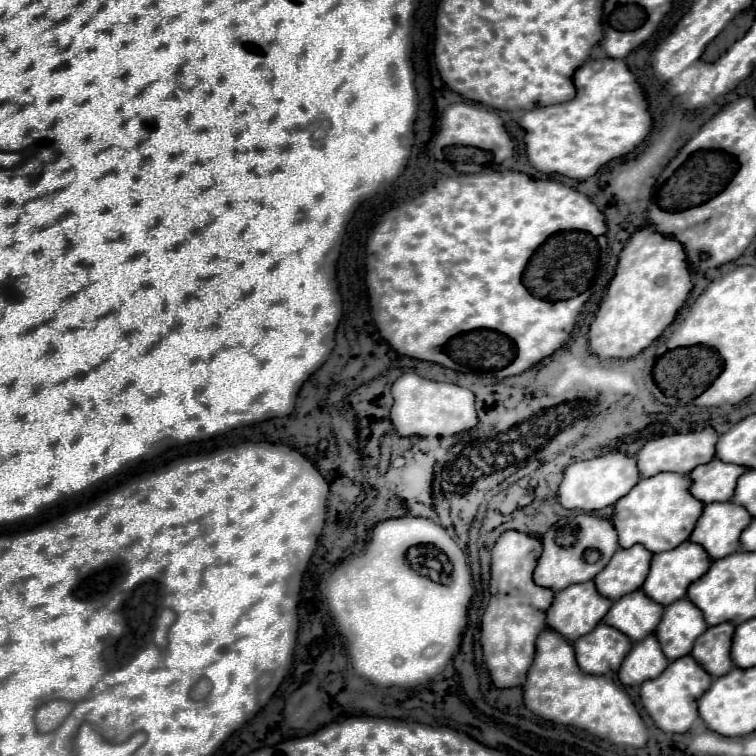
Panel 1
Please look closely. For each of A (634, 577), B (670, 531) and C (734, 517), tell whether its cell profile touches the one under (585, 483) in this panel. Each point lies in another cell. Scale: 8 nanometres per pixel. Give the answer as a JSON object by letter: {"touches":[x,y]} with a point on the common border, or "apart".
{"A":"apart","B":{"touches":[628,492]},"C":"apart"}

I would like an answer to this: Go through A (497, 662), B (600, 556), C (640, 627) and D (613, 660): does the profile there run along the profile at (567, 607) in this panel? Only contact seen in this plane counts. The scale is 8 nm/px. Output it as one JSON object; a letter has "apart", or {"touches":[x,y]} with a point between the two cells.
{"A":{"touches":[547,609]},"B":{"touches":[573,583]},"C":{"touches":[607,611]},"D":{"touches":[587,633]}}

